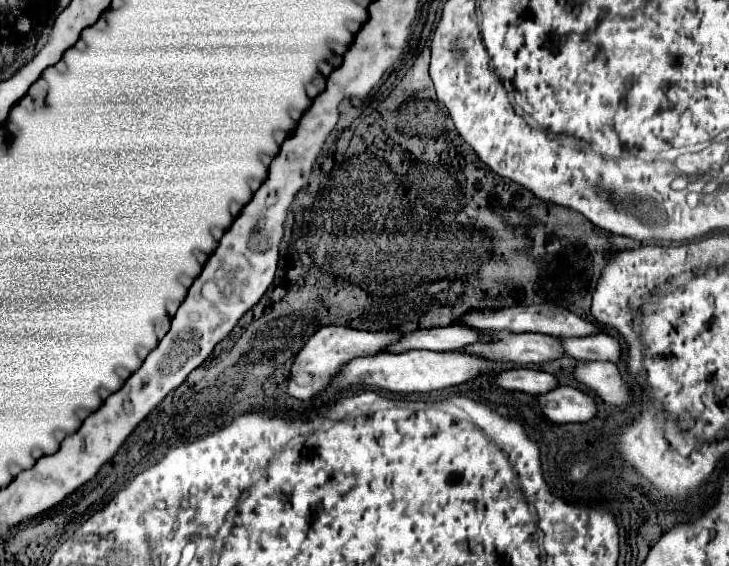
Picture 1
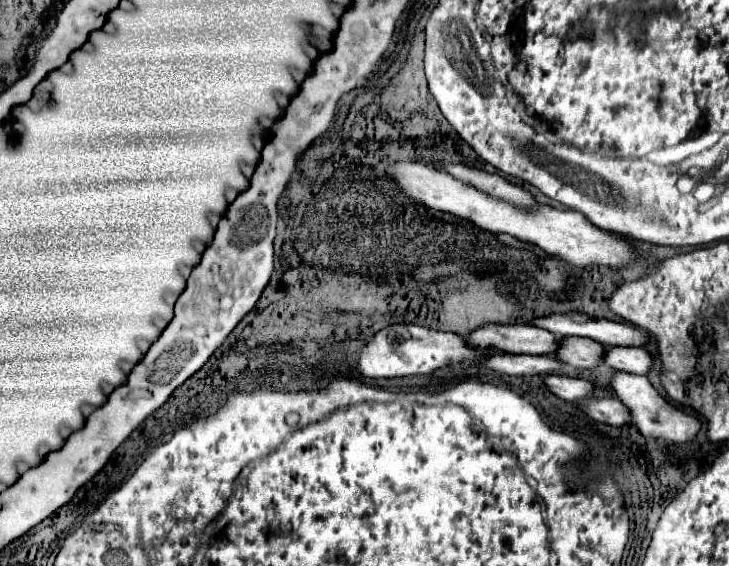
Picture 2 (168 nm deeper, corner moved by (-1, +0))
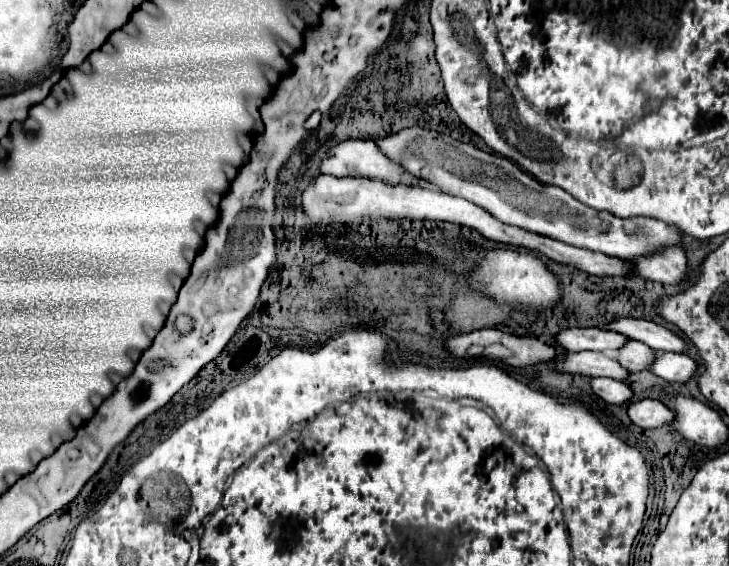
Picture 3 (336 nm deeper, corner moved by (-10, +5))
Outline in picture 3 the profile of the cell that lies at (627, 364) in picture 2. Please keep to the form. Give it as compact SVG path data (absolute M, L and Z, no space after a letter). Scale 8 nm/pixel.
M658 353L656 361L652 363L652 373L674 383L688 383L690 377L696 373L698 363L688 355L680 353Z

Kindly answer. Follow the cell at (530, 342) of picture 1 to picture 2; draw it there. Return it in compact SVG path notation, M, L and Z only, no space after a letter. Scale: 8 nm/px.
M565 336L561 338L561 346L551 356L557 356L557 360L571 368L595 368L601 362L603 344L591 340L591 338L579 338L579 336Z

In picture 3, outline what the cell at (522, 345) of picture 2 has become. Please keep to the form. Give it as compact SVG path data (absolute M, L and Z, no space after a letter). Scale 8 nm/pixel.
M564 329L558 333L558 343L568 351L602 351L616 355L622 345L626 345L626 335L614 333L610 329Z

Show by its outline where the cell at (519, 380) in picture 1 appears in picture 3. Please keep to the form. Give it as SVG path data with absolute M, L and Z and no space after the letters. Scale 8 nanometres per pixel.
M592 379L592 389L598 397L602 397L606 403L612 405L630 403L634 395L624 381L614 381L614 379Z

